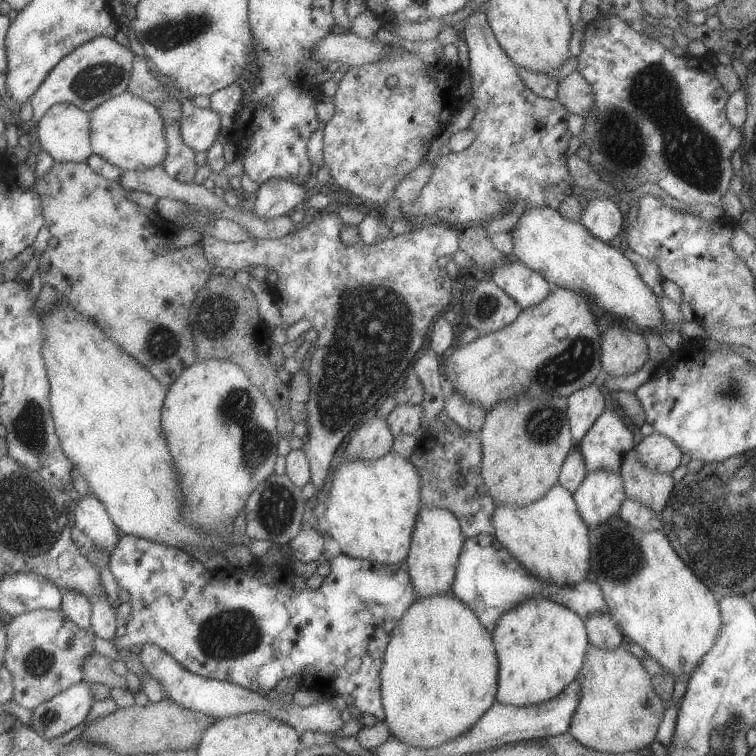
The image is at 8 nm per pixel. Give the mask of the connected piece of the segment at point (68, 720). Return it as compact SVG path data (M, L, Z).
M78 682L40 704L33 711L31 728L50 740L82 725L95 704L91 684Z

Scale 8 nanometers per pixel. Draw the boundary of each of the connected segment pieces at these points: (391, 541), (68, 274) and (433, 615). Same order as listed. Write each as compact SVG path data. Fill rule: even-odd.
M392 450L378 459L350 459L334 470L323 501L326 504L324 527L332 539L338 541L342 553L354 559L367 559L379 564L398 565L407 559L416 518L422 506L420 499L421 477L418 470Z
M54 162L46 176L36 178L34 188L41 199L45 225L58 239L56 248L47 247L36 256L42 282L65 297L75 312L92 318L107 338L148 368L164 388L170 388L186 368L198 361L189 311L213 269L205 258L202 242L175 248L176 225L162 219L155 209L142 208L129 200L120 183L99 176L87 163Z
M452 593L422 597L408 608L404 617L393 629L390 643L387 645L383 657L383 668L381 669L381 698L385 709L385 722L392 736L412 747L429 748L449 742L464 732L467 732L493 705L496 701L499 680L499 661L497 651L493 644L493 634L480 623L476 614L464 602L461 602Z

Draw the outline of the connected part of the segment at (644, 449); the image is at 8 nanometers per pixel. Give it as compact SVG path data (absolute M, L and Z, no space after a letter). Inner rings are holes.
M653 432L634 448L640 461L658 473L672 473L681 465L683 453L672 438Z

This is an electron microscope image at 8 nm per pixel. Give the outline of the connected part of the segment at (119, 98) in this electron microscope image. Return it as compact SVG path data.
M129 91L110 98L90 112L90 141L94 155L122 171L144 171L162 165L167 152L162 116L156 105L149 104Z

